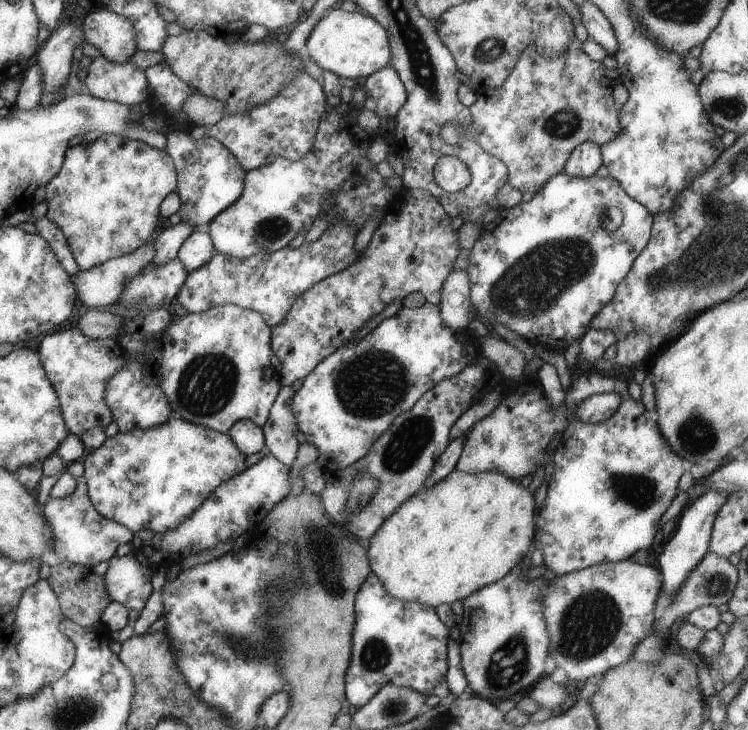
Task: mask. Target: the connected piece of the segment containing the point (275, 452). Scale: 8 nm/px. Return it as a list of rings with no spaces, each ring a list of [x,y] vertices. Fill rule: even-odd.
[[[290,386],[281,390],[278,400],[271,406],[266,424],[262,426],[269,454],[288,466],[296,460],[300,445],[296,440],[299,428],[293,409],[294,393]]]

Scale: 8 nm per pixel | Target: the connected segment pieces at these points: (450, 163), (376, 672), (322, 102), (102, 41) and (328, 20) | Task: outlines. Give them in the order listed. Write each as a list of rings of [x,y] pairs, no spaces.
[[[446,155],[435,166],[435,182],[445,191],[456,193],[468,186],[471,174],[465,162],[459,158]]]
[[[374,574],[364,581],[355,598],[360,622],[355,622],[356,658],[348,673],[348,704],[351,710],[366,705],[380,689],[390,684],[412,688],[426,696],[448,697],[448,628],[436,616],[434,607],[416,602],[402,602],[387,593]]]
[[[307,72],[295,75],[278,97],[265,105],[254,107],[248,115],[224,115],[217,123],[207,128],[206,136],[223,143],[248,172],[267,165],[275,158],[299,161],[315,146],[314,134],[320,118],[326,112],[326,96],[322,84],[312,80]]]
[[[103,6],[88,12],[81,27],[83,39],[117,65],[130,63],[140,50],[133,22]]]
[[[340,6],[323,16],[308,35],[305,51],[310,60],[324,71],[343,78],[366,78],[388,66],[391,60],[390,35],[387,29],[371,15],[343,11]]]

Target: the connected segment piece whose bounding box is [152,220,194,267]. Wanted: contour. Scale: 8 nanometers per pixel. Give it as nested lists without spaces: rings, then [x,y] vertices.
[[[180,221],[170,228],[162,230],[155,239],[157,253],[152,262],[152,267],[161,267],[168,261],[177,258],[178,251],[182,248],[184,241],[192,234],[192,224]]]

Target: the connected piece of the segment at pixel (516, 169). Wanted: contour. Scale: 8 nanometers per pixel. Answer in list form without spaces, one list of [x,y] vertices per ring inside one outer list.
[[[534,45],[528,46],[504,84],[492,95],[480,96],[480,102],[469,108],[474,116],[469,134],[489,155],[507,165],[510,184],[520,194],[536,194],[552,177],[563,172],[574,150],[583,142],[592,141],[602,148],[622,132],[618,124],[621,108],[616,108],[615,100],[612,100],[612,81],[606,78],[600,61],[591,60],[579,46],[566,49],[557,57],[545,57]]]

